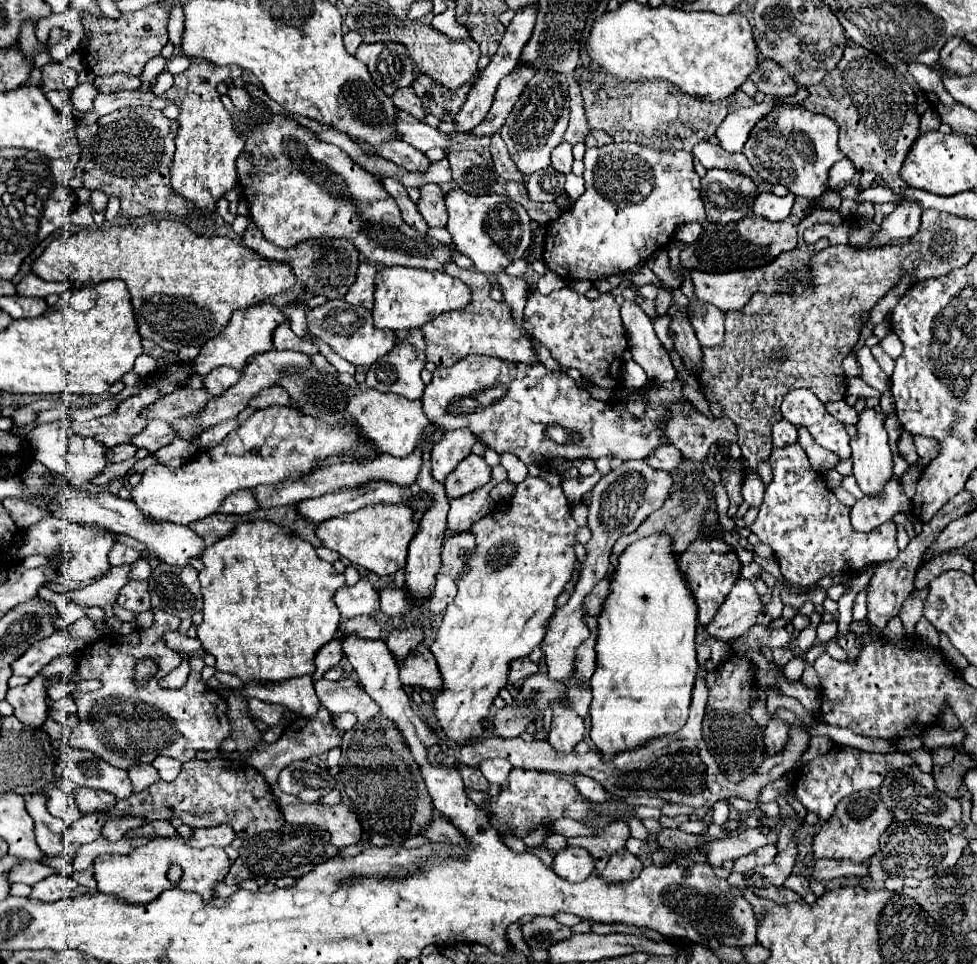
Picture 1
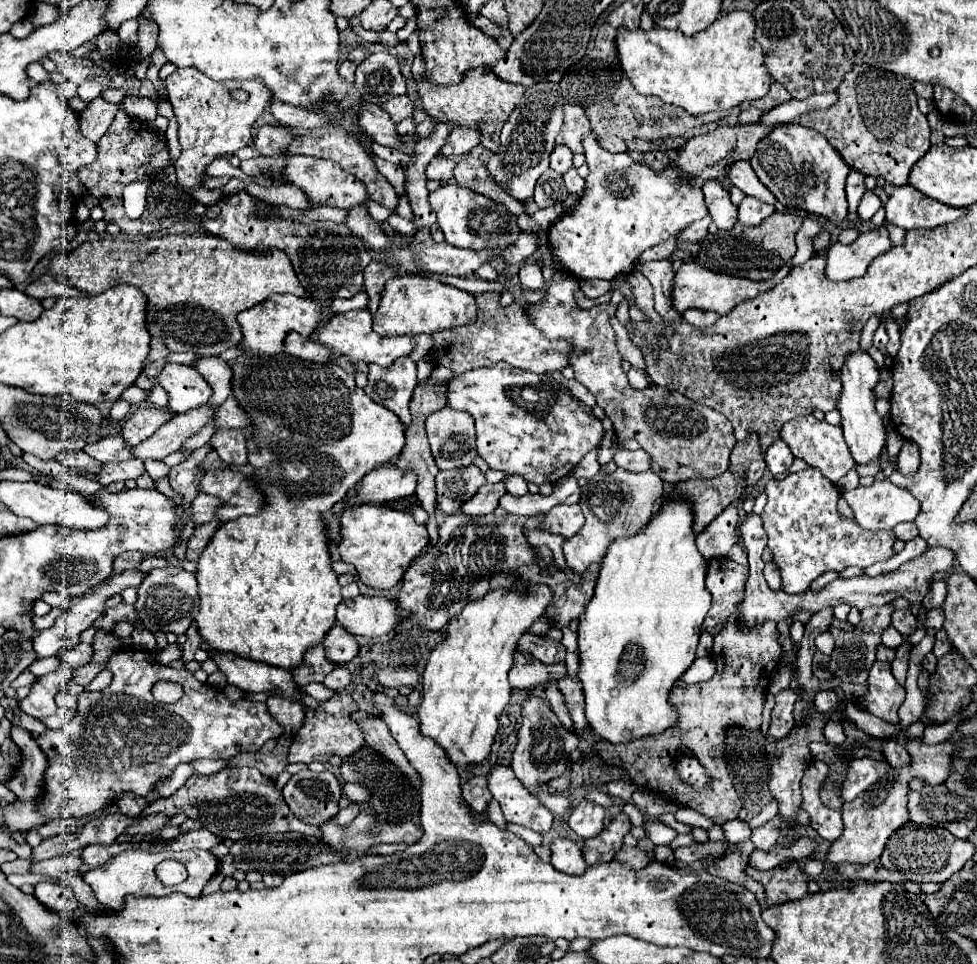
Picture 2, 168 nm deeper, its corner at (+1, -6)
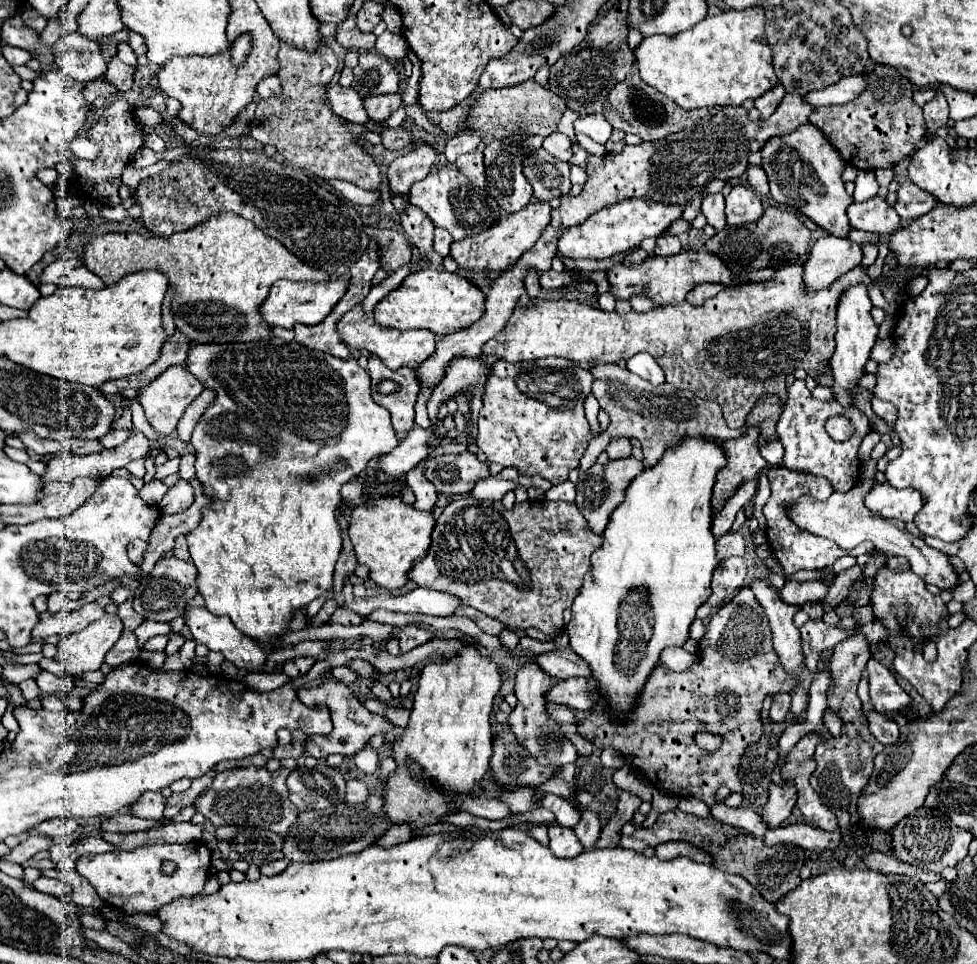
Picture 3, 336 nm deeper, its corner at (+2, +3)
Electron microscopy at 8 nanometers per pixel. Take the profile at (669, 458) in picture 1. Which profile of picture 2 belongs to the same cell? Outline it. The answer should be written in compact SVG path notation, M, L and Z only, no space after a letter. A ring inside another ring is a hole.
M618 449L618 451L614 453L614 463L616 463L620 469L636 471L636 473L650 469L650 457L646 457L646 451L644 451L644 449L638 449L638 451Z

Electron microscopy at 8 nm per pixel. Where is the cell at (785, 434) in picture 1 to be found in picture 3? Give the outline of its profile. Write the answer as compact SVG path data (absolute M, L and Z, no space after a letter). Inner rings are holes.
M773 440L765 446L761 446L761 456L767 460L769 466L779 466L781 464L781 456L783 456L783 448L779 440Z

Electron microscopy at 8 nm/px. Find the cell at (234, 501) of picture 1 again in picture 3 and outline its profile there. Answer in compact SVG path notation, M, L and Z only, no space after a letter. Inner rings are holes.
M179 480L177 486L169 488L167 494L163 496L159 510L161 514L175 514L175 512L183 512L193 504L193 488L189 486L187 480Z

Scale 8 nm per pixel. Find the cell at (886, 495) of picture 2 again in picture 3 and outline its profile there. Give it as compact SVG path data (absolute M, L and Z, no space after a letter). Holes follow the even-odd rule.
M889 482L875 484L865 496L865 508L877 512L883 518L897 518L903 522L911 522L915 514L921 510L921 506L923 498L917 490L897 490Z

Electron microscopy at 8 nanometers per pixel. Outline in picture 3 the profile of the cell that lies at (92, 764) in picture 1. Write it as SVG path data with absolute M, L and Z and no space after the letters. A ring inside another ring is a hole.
M145 792L137 804L131 806L131 814L137 818L163 818L165 798L159 792Z

